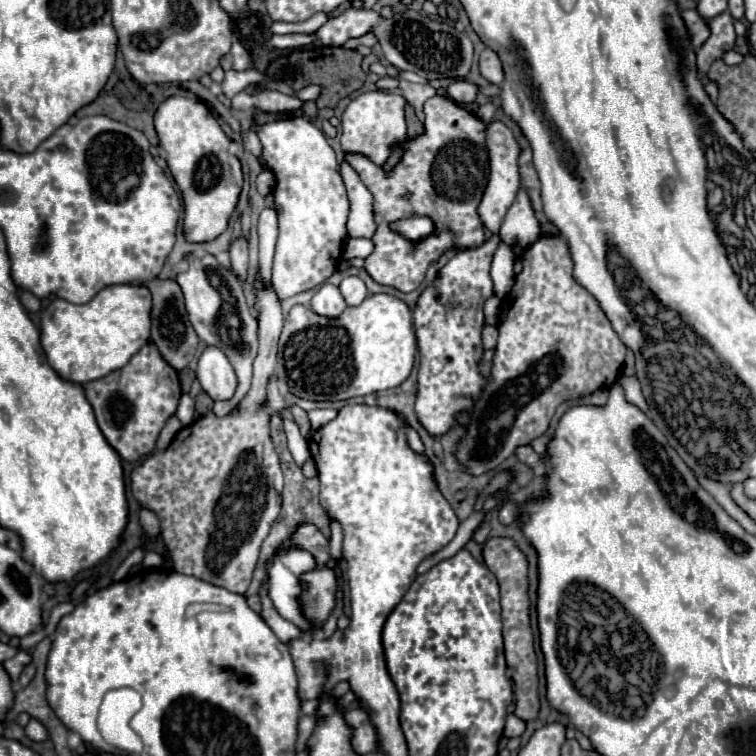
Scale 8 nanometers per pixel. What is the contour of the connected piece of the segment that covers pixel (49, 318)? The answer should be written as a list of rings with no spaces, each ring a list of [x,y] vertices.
[[[107,286],[87,304],[71,304],[67,300],[55,298],[49,308],[41,314],[41,346],[47,356],[49,366],[67,382],[85,384],[91,380],[99,380],[109,372],[123,368],[129,358],[149,342],[151,328],[151,292],[145,286]]]

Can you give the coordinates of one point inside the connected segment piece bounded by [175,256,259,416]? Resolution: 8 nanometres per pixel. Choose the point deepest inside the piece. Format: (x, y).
(214, 298)

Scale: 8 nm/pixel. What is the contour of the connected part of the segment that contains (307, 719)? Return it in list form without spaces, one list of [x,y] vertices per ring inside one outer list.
[[[300,716],[298,722],[298,739],[295,746],[296,753],[305,749],[306,742],[314,730],[315,720],[316,718],[313,716]]]

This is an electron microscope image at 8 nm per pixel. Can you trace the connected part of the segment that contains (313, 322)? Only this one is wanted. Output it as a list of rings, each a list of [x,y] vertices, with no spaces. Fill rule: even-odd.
[[[373,294],[363,300],[361,306],[345,308],[337,318],[317,316],[313,310],[297,304],[285,318],[285,326],[279,338],[277,376],[289,386],[289,392],[305,400],[349,400],[353,396],[365,396],[389,388],[397,388],[413,370],[417,352],[413,316],[405,302],[389,294]]]

